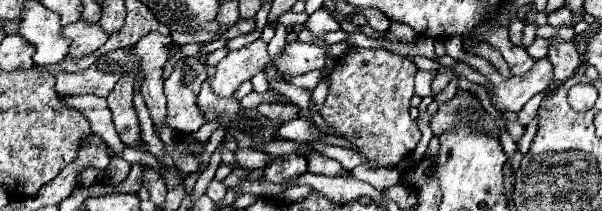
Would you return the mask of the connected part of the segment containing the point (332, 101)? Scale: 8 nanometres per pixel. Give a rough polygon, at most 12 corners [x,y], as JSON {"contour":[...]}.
{"contour":[[383,48],[337,60],[319,114],[371,168],[421,140],[417,66]]}

